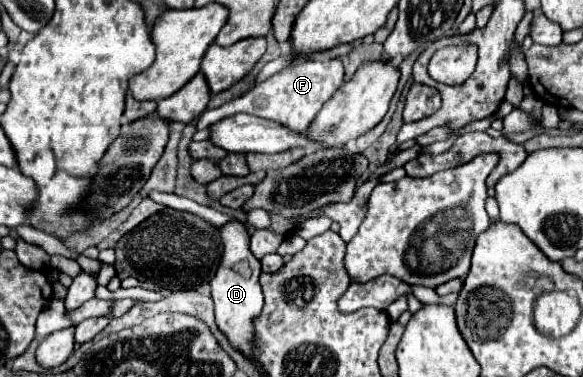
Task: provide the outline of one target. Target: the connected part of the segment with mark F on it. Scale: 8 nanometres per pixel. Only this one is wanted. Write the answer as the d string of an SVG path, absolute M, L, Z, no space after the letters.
M339 59L331 61L303 61L303 63L293 63L285 67L283 71L275 73L273 77L265 79L263 83L257 83L251 91L245 95L217 107L217 109L207 109L199 119L197 119L197 129L207 129L209 125L221 121L223 117L235 115L235 113L249 113L257 115L261 119L271 119L295 133L303 133L317 111L321 111L323 103L327 103L333 93L341 87L343 83L343 65Z

